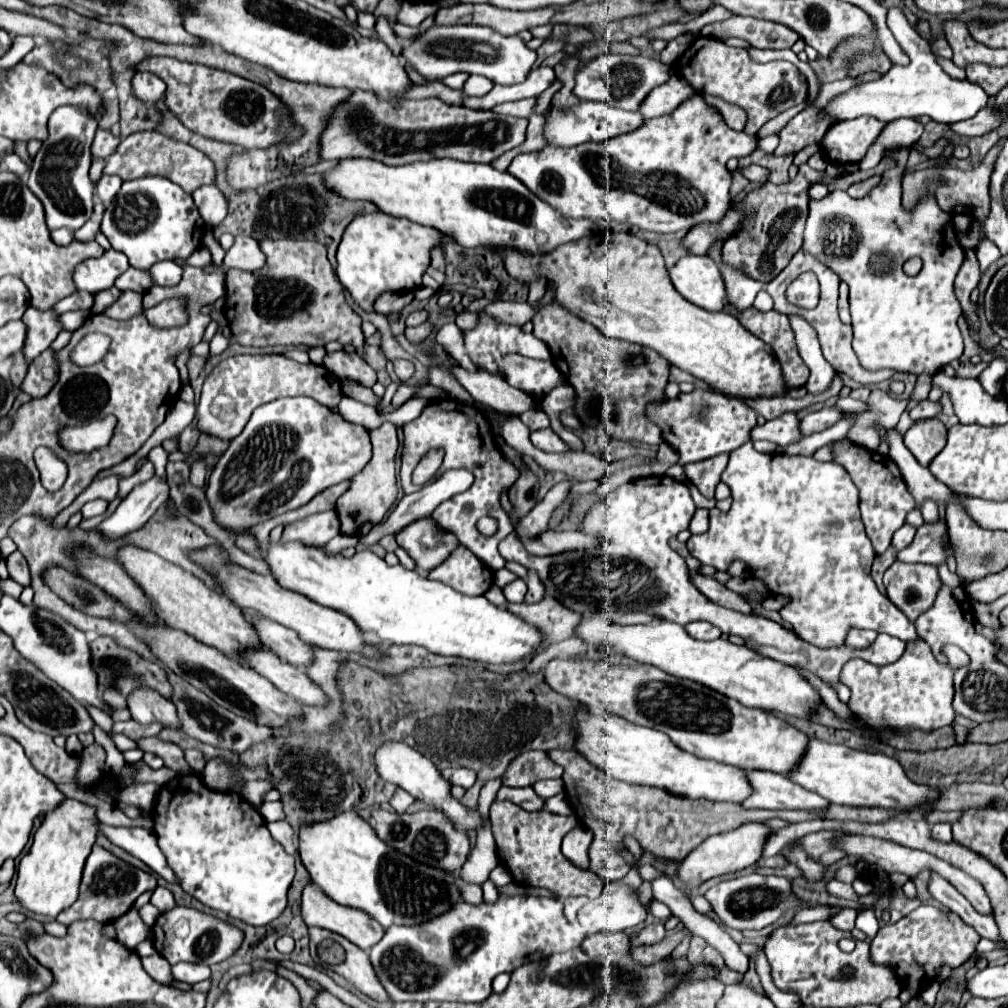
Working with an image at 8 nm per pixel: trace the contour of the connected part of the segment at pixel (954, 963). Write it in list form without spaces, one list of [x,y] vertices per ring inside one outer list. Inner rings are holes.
[[[923,904],[895,924],[883,924],[871,942],[871,956],[873,962],[887,964],[897,972],[903,982],[901,1002],[909,1002],[921,992],[927,982],[933,980],[935,970],[941,964],[947,964],[951,968],[961,966],[975,952],[977,942],[979,934],[959,916],[955,916],[953,912],[943,914],[941,910]]]

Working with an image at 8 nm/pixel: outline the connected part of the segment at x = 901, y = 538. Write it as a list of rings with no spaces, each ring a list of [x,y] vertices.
[[[905,524],[903,528],[899,528],[897,532],[895,532],[895,536],[893,536],[893,546],[895,546],[895,550],[899,552],[899,550],[903,550],[905,546],[909,546],[911,544],[911,540],[913,540],[913,536],[915,536],[915,528],[911,526],[911,524]]]

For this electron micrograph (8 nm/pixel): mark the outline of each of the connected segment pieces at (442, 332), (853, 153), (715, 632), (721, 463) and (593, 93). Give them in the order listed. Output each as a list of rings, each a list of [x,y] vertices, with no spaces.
[[[445,324],[443,328],[437,330],[435,338],[445,346],[445,350],[449,354],[455,356],[455,360],[461,364],[461,368],[465,370],[481,370],[481,368],[472,368],[469,356],[465,356],[465,344],[463,344],[463,332],[453,324]]]
[[[861,116],[843,124],[833,124],[829,132],[821,138],[819,146],[829,162],[839,166],[857,164],[867,154],[869,146],[877,140],[887,124],[873,120],[871,116]]]
[[[703,620],[689,622],[689,624],[685,626],[685,630],[687,630],[689,636],[693,636],[693,638],[697,638],[697,640],[715,640],[715,638],[721,636],[719,628],[715,628],[715,626],[709,624],[709,622],[703,622]]]
[[[713,456],[709,460],[701,460],[697,464],[687,464],[685,474],[701,494],[715,494],[715,486],[721,480],[721,472],[727,466],[727,456]]]
[[[605,54],[605,56],[599,56],[599,58],[587,62],[575,74],[573,92],[581,100],[599,100],[599,102],[605,102],[613,108],[635,112],[635,110],[639,110],[639,106],[643,104],[647,94],[653,88],[665,84],[673,72],[675,72],[673,66],[665,66],[657,58],[629,56],[629,54]]]

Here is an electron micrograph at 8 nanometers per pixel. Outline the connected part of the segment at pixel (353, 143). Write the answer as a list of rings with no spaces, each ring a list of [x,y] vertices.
[[[351,92],[333,116],[329,116],[321,132],[321,160],[341,158],[373,158],[389,166],[409,164],[415,160],[455,158],[465,162],[491,164],[507,150],[525,140],[527,120],[501,116],[491,110],[471,110],[465,106],[449,106],[439,98],[405,100],[401,108],[373,96],[373,92]]]

